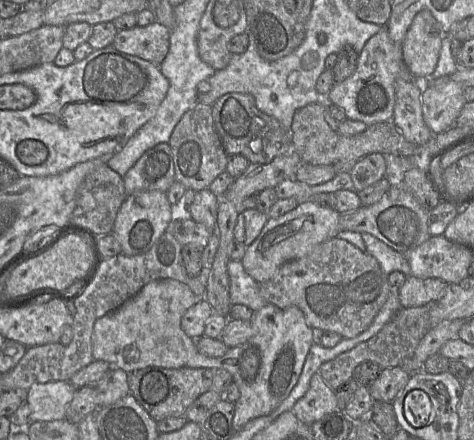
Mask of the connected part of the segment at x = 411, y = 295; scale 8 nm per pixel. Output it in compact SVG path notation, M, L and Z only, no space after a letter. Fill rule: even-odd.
M409 276L399 288L402 308L418 307L437 301L445 293L448 284L438 278Z

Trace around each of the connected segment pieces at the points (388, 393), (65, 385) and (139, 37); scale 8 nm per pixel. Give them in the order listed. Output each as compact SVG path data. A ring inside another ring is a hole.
M400 366L383 369L368 389L374 401L392 402L405 388L411 374Z
M51 381L33 384L25 392L25 402L30 406L30 423L38 421L55 421L66 419L66 409L77 388L69 381Z
M159 22L117 32L112 45L123 53L139 57L159 66L170 45L171 31Z

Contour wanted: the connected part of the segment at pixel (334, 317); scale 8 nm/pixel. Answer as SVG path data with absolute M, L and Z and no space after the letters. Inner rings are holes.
M340 238L328 239L306 256L281 266L268 281L260 283L260 294L268 304L298 307L312 328L354 338L373 322L391 291L388 275L378 261Z

